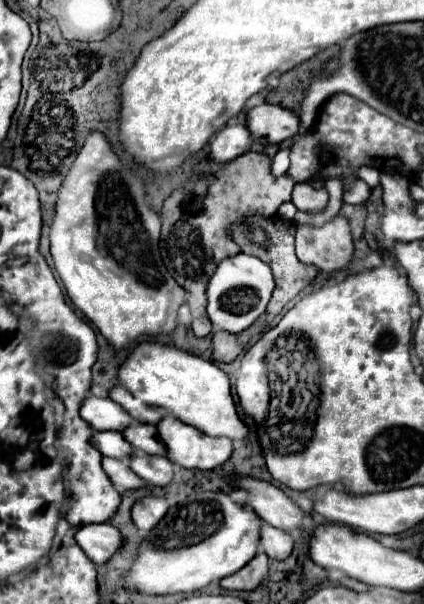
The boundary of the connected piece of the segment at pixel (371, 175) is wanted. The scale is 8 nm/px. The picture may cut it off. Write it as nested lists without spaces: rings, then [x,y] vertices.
[[[361,166],[359,168],[359,178],[365,180],[371,188],[379,184],[379,172],[377,172],[377,168],[371,168],[371,166],[365,166],[365,168]]]

